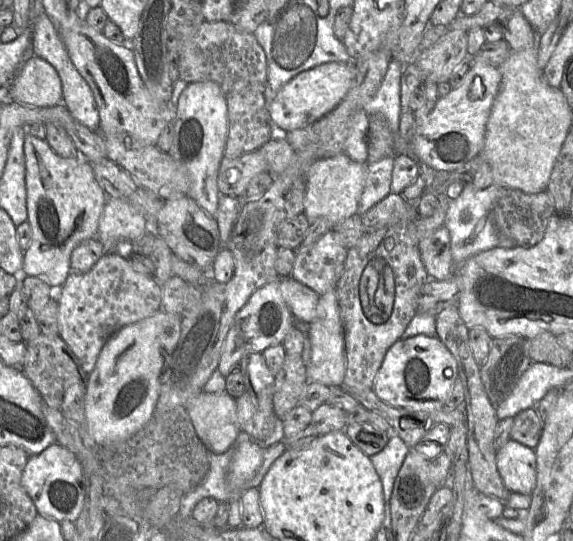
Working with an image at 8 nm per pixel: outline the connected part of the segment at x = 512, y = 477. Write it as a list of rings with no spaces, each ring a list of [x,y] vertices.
[[[509,439],[496,452],[496,466],[510,493],[531,494],[537,477],[535,449]]]

